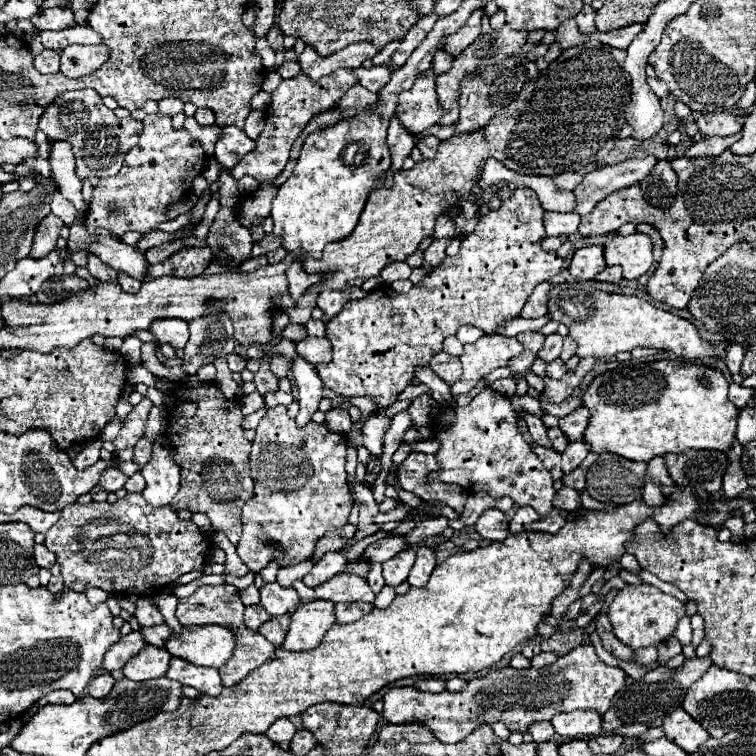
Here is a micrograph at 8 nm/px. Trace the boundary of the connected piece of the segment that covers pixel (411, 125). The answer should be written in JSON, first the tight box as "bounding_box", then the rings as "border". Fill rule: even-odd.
{"bounding_box":[395,70,443,134],"border":[[[425,70],[417,76],[415,84],[399,94],[395,116],[405,130],[419,134],[439,122],[443,110],[435,94],[435,72]]]}

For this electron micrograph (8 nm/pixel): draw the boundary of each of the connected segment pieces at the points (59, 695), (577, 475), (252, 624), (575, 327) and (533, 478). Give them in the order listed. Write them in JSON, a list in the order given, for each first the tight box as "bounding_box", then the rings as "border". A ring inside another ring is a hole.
[{"bounding_box":[37,690,77,708],"border":[[[59,690],[59,692],[51,692],[51,694],[43,696],[43,698],[39,698],[39,700],[37,700],[37,708],[45,706],[45,704],[71,704],[71,702],[75,702],[75,700],[77,700],[77,698],[71,696],[71,692]]]},{"bounding_box":[561,454,595,492],"border":[[[589,454],[585,458],[585,462],[581,462],[579,468],[575,468],[571,474],[565,474],[561,478],[563,486],[569,486],[569,488],[575,488],[577,492],[583,492],[585,490],[585,474],[587,474],[587,468],[593,464],[593,460],[595,460],[595,454]]]},{"bounding_box":[245,604,271,630],"border":[[[257,604],[257,606],[247,606],[245,608],[245,624],[247,624],[247,628],[257,630],[267,620],[271,620],[271,616],[269,616],[269,612],[263,606]]]},{"bounding_box":[549,284,715,360],"border":[[[555,284],[549,292],[549,316],[555,322],[561,322],[569,328],[569,336],[577,342],[577,356],[593,356],[597,360],[611,358],[619,352],[633,350],[637,346],[669,350],[683,358],[715,358],[713,346],[703,342],[697,334],[697,328],[671,312],[655,308],[651,302],[625,296],[625,294],[607,294],[593,290],[587,284]]]},{"bounding_box":[429,386,555,516],"border":[[[487,386],[471,400],[471,404],[463,408],[455,406],[455,422],[447,430],[435,428],[435,440],[441,442],[441,448],[435,454],[441,462],[441,470],[431,472],[429,480],[459,484],[469,494],[487,492],[493,498],[509,496],[517,506],[531,506],[541,516],[551,512],[555,496],[553,478],[519,434],[517,412],[513,410],[511,400],[503,394],[497,394]]]}]

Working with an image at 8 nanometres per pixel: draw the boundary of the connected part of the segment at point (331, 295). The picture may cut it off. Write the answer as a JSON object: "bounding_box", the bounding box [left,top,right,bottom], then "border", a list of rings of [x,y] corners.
{"bounding_box":[317,288,367,318],"border":[[[345,288],[345,290],[323,290],[317,296],[317,306],[325,312],[327,318],[337,316],[337,312],[343,310],[343,306],[351,300],[359,300],[367,296],[367,292],[363,288]]]}

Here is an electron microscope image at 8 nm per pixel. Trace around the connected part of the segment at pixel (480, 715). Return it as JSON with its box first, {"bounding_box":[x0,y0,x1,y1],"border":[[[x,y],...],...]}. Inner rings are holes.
{"bounding_box":[385,646,625,744],"border":[[[577,646],[569,654],[561,656],[557,662],[549,664],[543,670],[527,668],[527,670],[515,670],[511,666],[501,668],[501,670],[491,670],[487,676],[469,680],[467,686],[461,692],[439,692],[439,694],[429,694],[429,692],[419,692],[415,688],[391,688],[385,694],[385,720],[391,724],[413,724],[419,722],[427,726],[437,740],[443,744],[455,744],[461,742],[465,736],[469,736],[477,726],[483,724],[495,724],[503,722],[509,732],[521,732],[525,734],[531,722],[541,722],[541,720],[551,720],[559,712],[571,712],[571,710],[597,710],[597,712],[607,712],[611,698],[625,686],[625,672],[615,666],[603,664],[593,646]]]}

